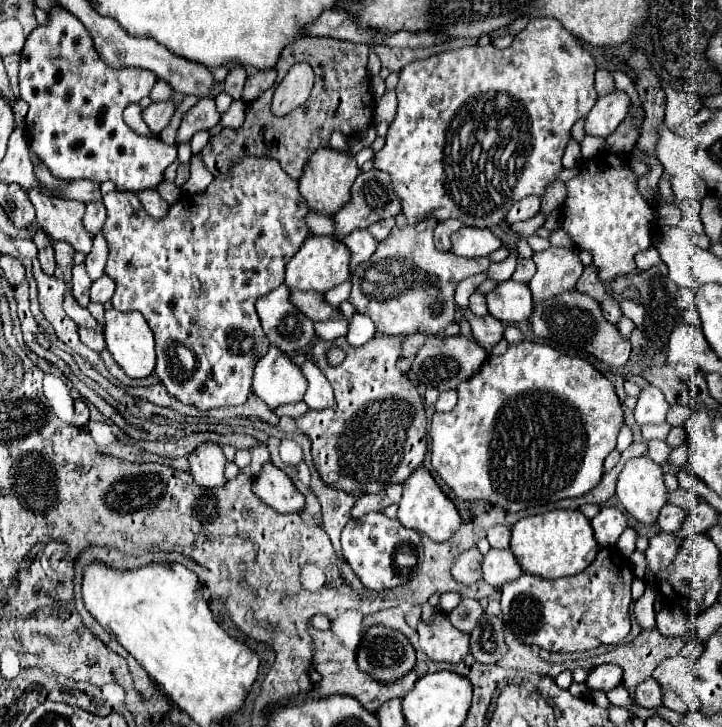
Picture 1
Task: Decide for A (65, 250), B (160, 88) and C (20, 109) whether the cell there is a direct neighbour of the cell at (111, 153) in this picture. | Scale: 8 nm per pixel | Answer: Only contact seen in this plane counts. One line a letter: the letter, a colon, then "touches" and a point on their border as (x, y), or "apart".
A: apart
B: touches (152, 87)
C: touches (27, 110)

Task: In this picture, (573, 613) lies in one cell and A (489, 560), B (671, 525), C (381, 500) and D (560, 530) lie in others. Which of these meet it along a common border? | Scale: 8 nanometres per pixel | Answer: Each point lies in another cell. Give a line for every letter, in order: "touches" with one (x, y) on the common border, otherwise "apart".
A: touches (510, 581)
B: apart
C: apart
D: touches (563, 576)

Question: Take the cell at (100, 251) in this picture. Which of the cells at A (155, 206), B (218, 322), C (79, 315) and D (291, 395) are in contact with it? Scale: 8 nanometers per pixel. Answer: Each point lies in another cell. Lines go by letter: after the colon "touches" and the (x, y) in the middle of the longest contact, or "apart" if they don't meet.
A: apart
B: touches (108, 250)
C: apart
D: apart

